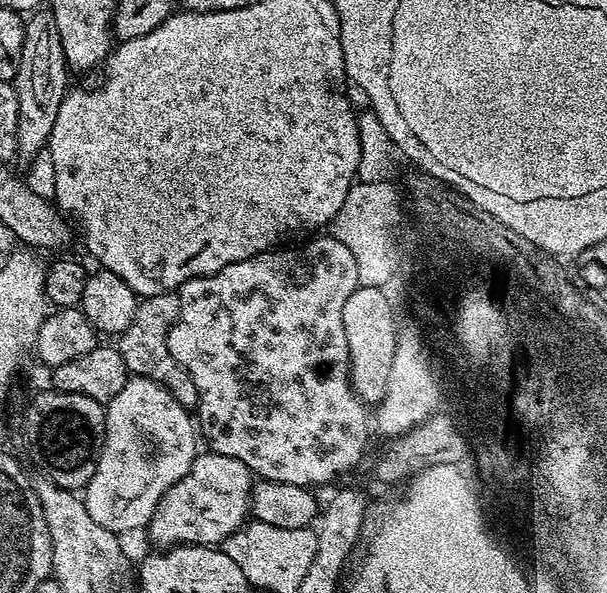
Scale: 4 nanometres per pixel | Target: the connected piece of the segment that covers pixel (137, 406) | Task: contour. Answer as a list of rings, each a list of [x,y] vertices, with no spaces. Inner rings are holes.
[[[144,375],[134,376],[126,380],[111,401],[105,402],[104,443],[96,471],[84,490],[88,515],[100,527],[119,535],[149,526],[164,491],[188,475],[200,452],[200,437],[191,410],[160,383]]]

